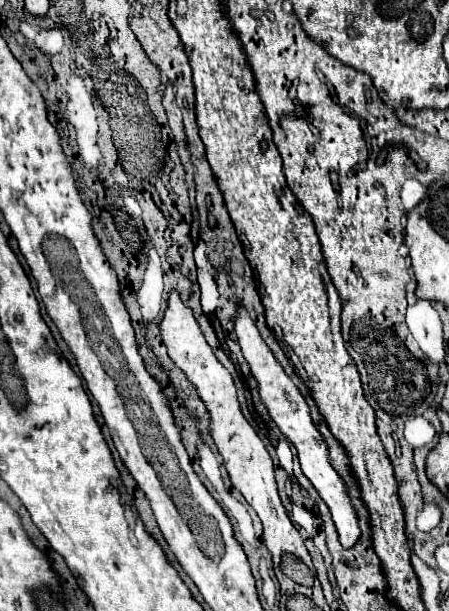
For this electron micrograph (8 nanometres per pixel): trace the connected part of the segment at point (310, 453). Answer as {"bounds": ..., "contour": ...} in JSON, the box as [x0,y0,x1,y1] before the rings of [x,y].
{"bounds":[234,307,360,549],"contour":[[[240,307],[238,315],[236,315],[236,321],[234,321],[234,329],[236,329],[236,335],[238,335],[238,343],[242,347],[242,355],[244,359],[248,361],[250,365],[250,371],[254,375],[254,379],[258,381],[258,393],[260,393],[260,399],[262,403],[266,405],[268,409],[268,415],[272,417],[272,421],[276,423],[276,427],[286,435],[286,439],[290,439],[290,443],[296,447],[298,451],[298,459],[300,459],[300,467],[302,467],[302,473],[310,479],[310,483],[314,485],[314,489],[318,491],[318,495],[324,499],[324,503],[328,505],[330,513],[332,513],[332,519],[334,519],[334,525],[338,529],[338,535],[340,535],[340,543],[350,549],[358,537],[360,537],[360,529],[358,529],[358,519],[356,519],[356,513],[346,497],[346,487],[344,487],[344,481],[338,477],[338,473],[332,469],[330,461],[328,461],[328,449],[326,449],[326,443],[322,439],[322,435],[318,433],[318,429],[314,427],[312,419],[310,419],[310,411],[308,411],[308,405],[302,397],[302,393],[298,391],[298,387],[290,381],[290,377],[284,373],[282,365],[276,361],[276,357],[272,355],[272,351],[268,349],[268,345],[264,343],[264,339],[260,337],[256,325],[252,323],[250,315],[244,311],[244,307]]]}

